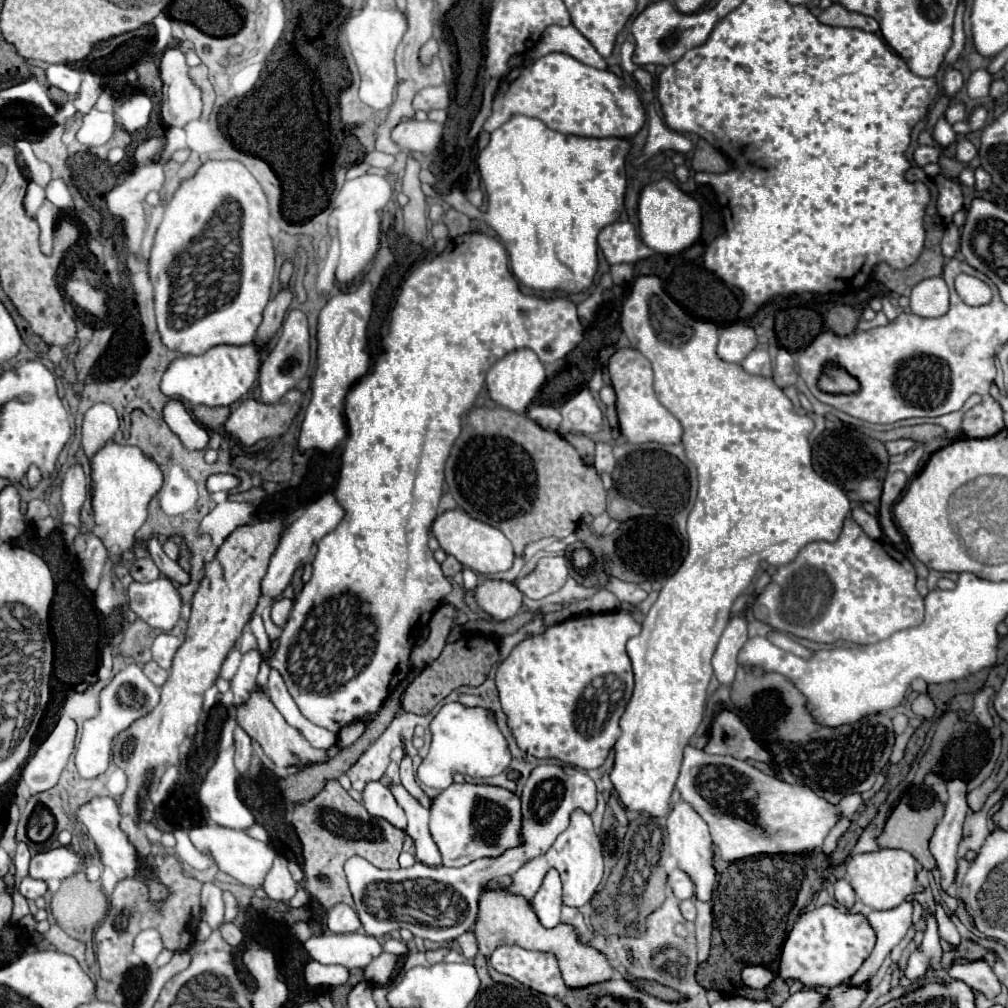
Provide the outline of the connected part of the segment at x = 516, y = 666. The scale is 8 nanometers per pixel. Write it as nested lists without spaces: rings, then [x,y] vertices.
[[[618,609],[616,613],[574,615],[520,641],[496,671],[502,711],[508,717],[508,727],[512,729],[518,747],[536,759],[558,759],[586,771],[598,769],[620,737],[618,721],[626,711],[630,691],[634,689],[626,641],[640,631],[642,627],[630,611]]]

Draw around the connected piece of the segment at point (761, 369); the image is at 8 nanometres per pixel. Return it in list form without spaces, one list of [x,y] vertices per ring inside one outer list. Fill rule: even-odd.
[[[762,347],[752,349],[740,365],[744,367],[744,371],[748,371],[748,373],[752,373],[752,375],[772,377],[772,371],[770,371],[770,355],[768,355],[768,351],[762,349]]]

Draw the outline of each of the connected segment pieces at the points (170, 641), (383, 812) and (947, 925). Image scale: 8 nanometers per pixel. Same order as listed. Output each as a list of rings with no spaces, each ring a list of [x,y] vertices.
[[[160,633],[152,645],[152,659],[164,667],[164,669],[170,669],[172,665],[172,659],[174,659],[174,653],[178,651],[178,647],[182,645],[182,641],[172,635],[172,633]]]
[[[370,781],[366,783],[362,797],[364,797],[364,807],[370,815],[382,817],[390,821],[394,827],[406,827],[406,815],[398,807],[394,795],[386,785],[382,785],[380,781]]]
[[[936,903],[936,913],[934,913],[936,921],[938,921],[938,931],[940,931],[940,937],[950,943],[950,945],[958,945],[960,943],[960,933],[956,929],[956,925],[952,923],[952,919],[946,915],[944,907],[940,903]]]

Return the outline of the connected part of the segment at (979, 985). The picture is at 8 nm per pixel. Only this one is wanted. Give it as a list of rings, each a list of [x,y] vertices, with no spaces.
[[[978,959],[972,963],[952,963],[948,973],[952,979],[964,981],[974,991],[984,993],[988,999],[994,999],[1000,993],[1000,981],[984,959]]]

